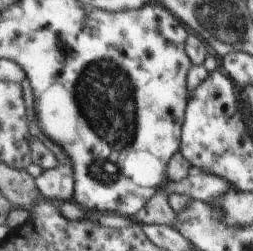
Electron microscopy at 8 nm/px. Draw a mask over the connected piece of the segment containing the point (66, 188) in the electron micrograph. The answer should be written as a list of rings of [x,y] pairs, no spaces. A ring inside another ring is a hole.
[[[28,76],[21,82],[21,85],[24,86],[24,100],[26,100],[29,115],[30,134],[40,140],[57,158],[57,165],[53,169],[46,169],[39,177],[35,178],[38,190],[44,199],[51,202],[72,201],[75,185],[72,163],[62,147],[52,142],[39,127],[33,88]]]

